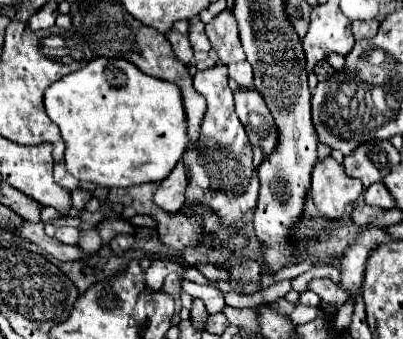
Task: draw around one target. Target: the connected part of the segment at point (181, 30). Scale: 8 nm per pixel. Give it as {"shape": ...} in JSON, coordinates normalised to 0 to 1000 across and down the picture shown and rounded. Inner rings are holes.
{"shape":[[[464,62],[434,68],[414,109],[429,133],[429,150],[434,150],[439,174],[454,180],[454,192],[469,192],[469,180],[479,168],[479,145],[474,145],[474,127],[469,127],[469,68]]]}

